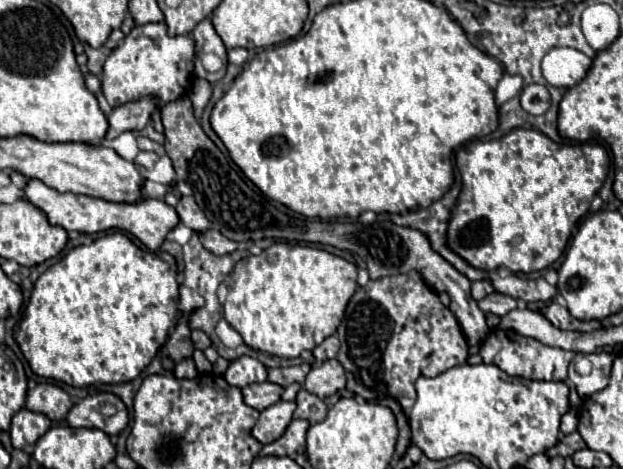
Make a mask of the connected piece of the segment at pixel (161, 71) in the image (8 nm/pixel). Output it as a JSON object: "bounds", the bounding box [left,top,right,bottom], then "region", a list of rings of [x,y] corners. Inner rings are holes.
{"bounds":[102,24,194,112],"region":[[[166,24],[134,26],[132,32],[110,52],[102,72],[102,92],[110,106],[122,106],[136,102],[144,96],[156,98],[156,112],[166,102],[180,98],[192,84],[194,76],[194,38],[192,36],[168,36]]]}

